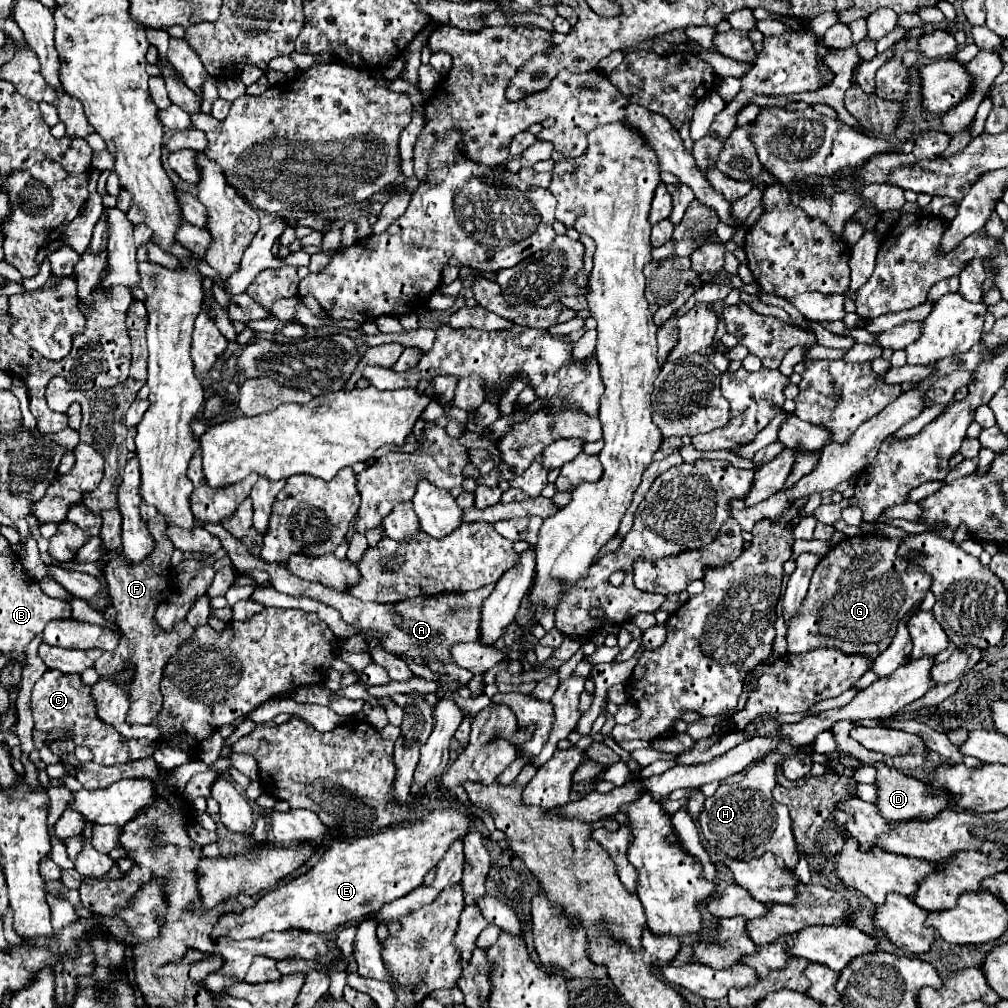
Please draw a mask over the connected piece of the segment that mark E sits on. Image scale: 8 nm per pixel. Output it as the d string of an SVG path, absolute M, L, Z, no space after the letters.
M430 810L406 824L396 824L384 832L366 838L336 840L326 854L306 874L288 884L268 890L254 908L242 914L226 914L212 930L212 938L232 934L234 938L254 938L268 930L314 930L332 932L340 924L360 922L368 914L376 914L384 904L390 904L424 882L424 876L442 860L454 840L462 840L470 832L472 820L454 810Z

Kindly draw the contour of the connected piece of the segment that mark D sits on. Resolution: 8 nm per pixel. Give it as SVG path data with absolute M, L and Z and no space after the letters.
M884 762L874 764L876 768L876 782L874 786L878 788L878 812L886 818L886 822L906 822L910 818L918 818L918 820L928 820L934 818L934 814L938 814L944 808L950 808L954 802L944 794L940 796L932 796L930 788L926 786L926 782L920 782L916 778L906 778L902 772L898 770L890 770Z

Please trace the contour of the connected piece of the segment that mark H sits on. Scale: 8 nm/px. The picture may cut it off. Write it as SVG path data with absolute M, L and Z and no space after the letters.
M762 760L746 772L742 782L722 784L712 798L706 798L698 822L706 842L724 852L728 858L748 860L754 856L758 858L764 852L772 852L784 860L786 870L794 872L798 864L798 850L790 826L788 808L772 798L774 786L774 764Z

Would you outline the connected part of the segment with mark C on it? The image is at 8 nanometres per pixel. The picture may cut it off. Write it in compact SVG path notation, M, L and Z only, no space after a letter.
M48 670L32 688L30 710L34 716L34 730L44 734L52 730L68 730L72 732L72 740L76 746L88 746L94 752L94 762L102 766L124 764L132 760L150 758L154 754L154 742L150 740L124 740L120 734L96 718L94 700L90 696L90 686L80 682L80 674L62 674L60 670Z

